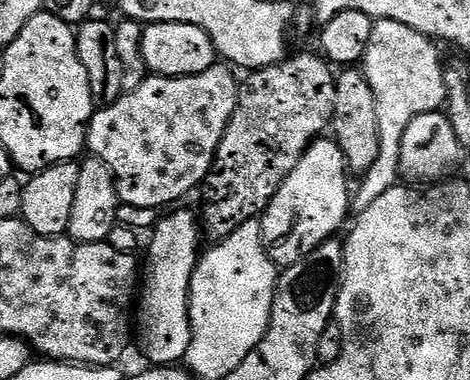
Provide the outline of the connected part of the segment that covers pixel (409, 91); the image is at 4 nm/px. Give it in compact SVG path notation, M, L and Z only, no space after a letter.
M378 19L374 22L363 70L367 85L371 85L371 93L375 93L375 113L379 117L379 156L367 174L362 176L358 189L356 186L351 199L354 212L365 211L389 188L398 184L403 134L411 121L423 113L441 111L446 106L445 67L437 47L434 40L415 33L415 29L394 19Z

